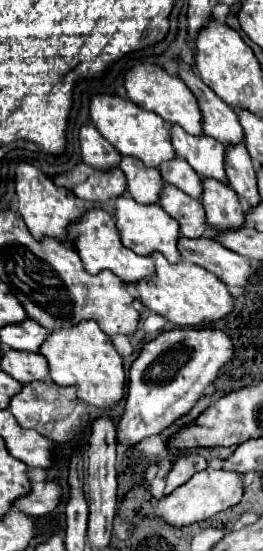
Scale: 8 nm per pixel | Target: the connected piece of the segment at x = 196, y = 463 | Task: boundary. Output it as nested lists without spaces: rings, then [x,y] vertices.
[[[191,453],[191,455],[179,455],[177,463],[173,463],[173,469],[167,475],[167,487],[165,493],[171,493],[173,489],[177,489],[179,485],[183,485],[185,481],[189,481],[195,473],[207,469],[207,459],[199,453]]]

